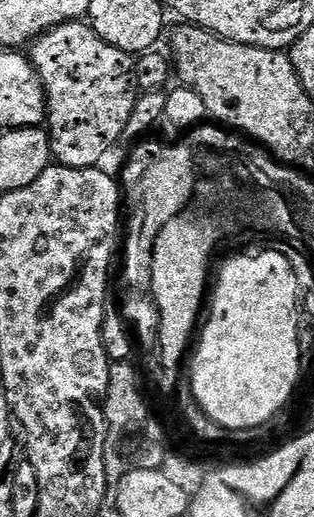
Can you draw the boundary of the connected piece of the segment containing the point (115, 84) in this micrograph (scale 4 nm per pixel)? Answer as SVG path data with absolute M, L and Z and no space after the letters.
M85 21L65 22L63 26L56 26L53 30L47 30L41 38L33 43L32 49L29 51L28 57L34 64L35 70L38 72L39 78L42 79L42 88L46 92L46 109L48 111L48 133L50 135L51 153L57 163L63 166L71 166L72 168L80 168L81 170L89 170L97 167L98 162L114 145L119 145L124 128L128 124L128 116L132 116L132 108L136 101L136 62L131 55L126 54L123 50L117 50L112 44L108 44L99 34L92 29Z

